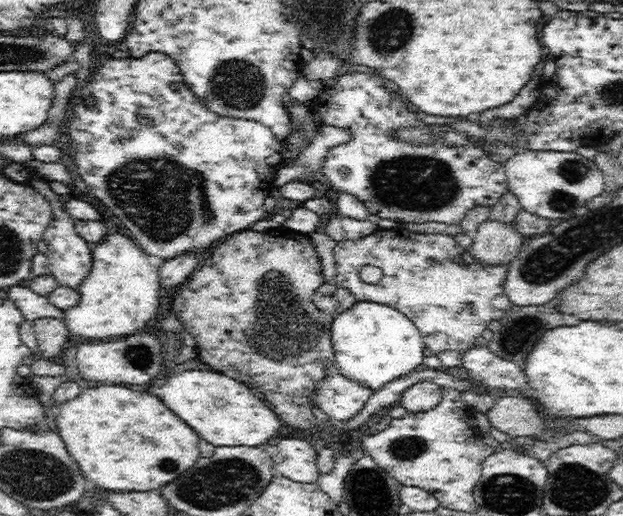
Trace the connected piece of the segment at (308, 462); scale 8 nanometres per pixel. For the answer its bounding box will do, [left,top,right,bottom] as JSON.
[271,437,320,483]

